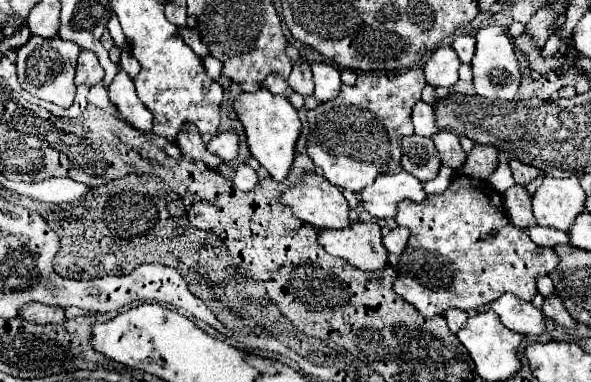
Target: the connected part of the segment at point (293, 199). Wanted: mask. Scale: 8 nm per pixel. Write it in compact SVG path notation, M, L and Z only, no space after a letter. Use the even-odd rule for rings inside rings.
M320 173L306 175L298 187L286 189L280 195L280 201L290 205L298 219L316 229L342 229L352 223L342 191L328 183Z

